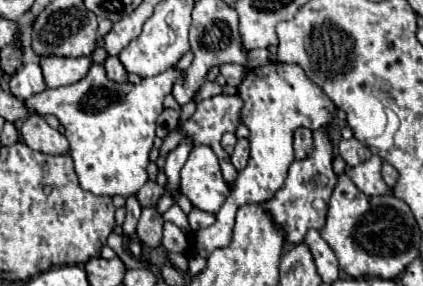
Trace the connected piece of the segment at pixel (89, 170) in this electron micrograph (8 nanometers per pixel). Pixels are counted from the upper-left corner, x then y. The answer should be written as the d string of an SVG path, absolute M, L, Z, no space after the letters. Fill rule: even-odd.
M93 63L89 73L67 87L45 89L25 101L31 113L55 115L65 127L71 157L81 189L93 195L135 195L147 183L149 151L155 139L155 121L163 111L163 99L171 93L181 71L169 67L161 75L147 77L139 85L115 83L105 77L103 65Z

